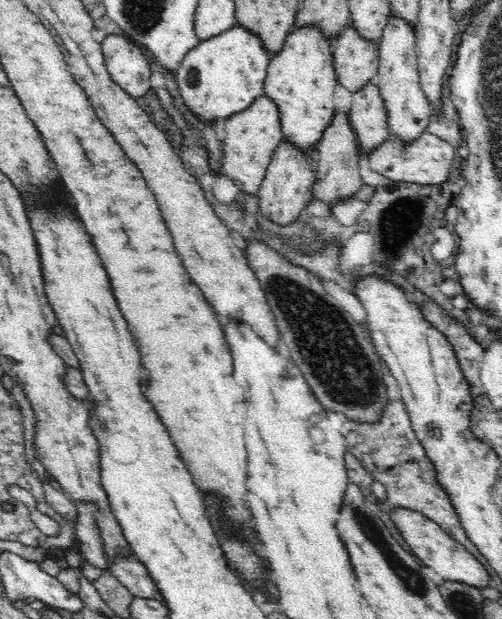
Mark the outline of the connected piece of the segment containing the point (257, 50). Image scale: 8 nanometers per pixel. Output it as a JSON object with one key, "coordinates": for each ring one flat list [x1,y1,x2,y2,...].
{"coordinates":[[238,25,216,37,201,40,183,57,180,69,176,71,182,101,200,121,212,122,218,117,225,119,240,113,257,97,264,95,263,82,272,57,273,54,260,43,258,35]]}

